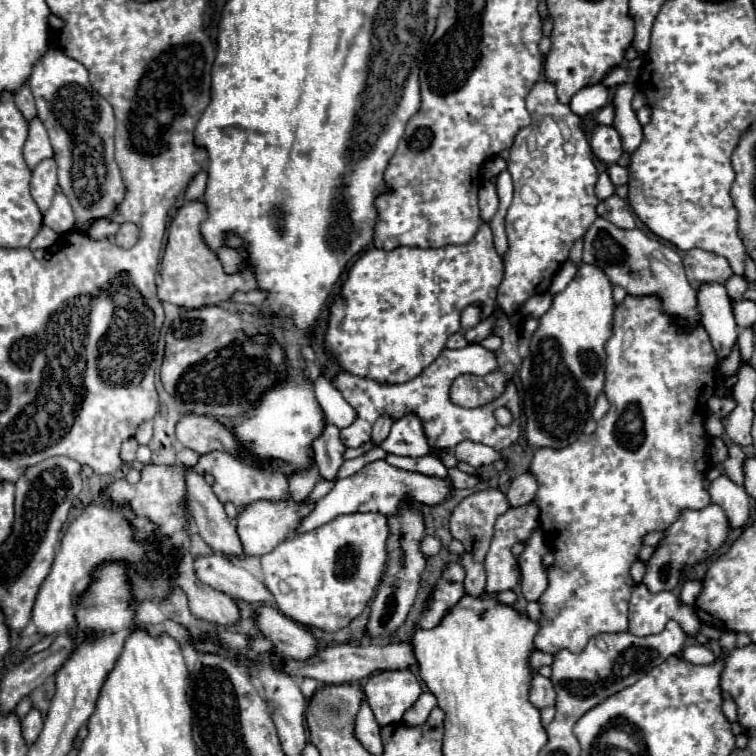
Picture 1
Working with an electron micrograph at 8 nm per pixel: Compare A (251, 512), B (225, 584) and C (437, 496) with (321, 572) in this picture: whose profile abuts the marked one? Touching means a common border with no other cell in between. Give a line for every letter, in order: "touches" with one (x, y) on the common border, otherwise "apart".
A: touches (278, 543)
B: touches (267, 589)
C: touches (341, 515)

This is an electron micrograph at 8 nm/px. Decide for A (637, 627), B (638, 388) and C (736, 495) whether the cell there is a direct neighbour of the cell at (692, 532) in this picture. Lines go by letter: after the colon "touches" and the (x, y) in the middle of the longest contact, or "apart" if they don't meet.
A: touches (658, 591)
B: touches (686, 509)
C: touches (723, 513)

